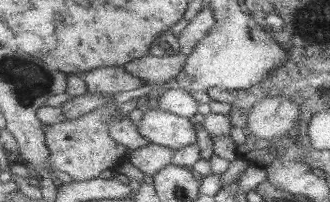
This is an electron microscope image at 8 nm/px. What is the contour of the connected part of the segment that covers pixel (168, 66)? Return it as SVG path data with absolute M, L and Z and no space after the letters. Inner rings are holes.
M148 53L145 57L128 63L124 69L144 80L144 84L158 84L162 87L162 84L171 83L176 75L180 75L186 59L187 55L183 53L166 57L156 57Z

